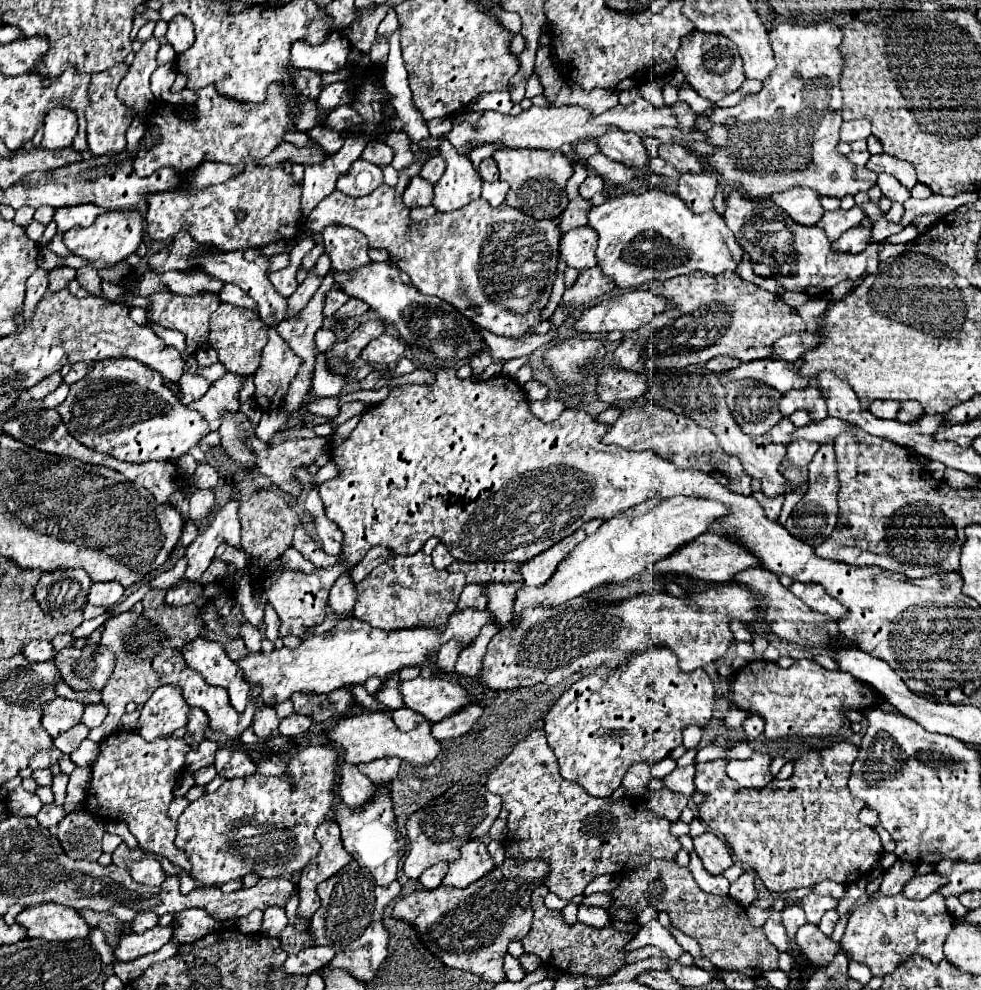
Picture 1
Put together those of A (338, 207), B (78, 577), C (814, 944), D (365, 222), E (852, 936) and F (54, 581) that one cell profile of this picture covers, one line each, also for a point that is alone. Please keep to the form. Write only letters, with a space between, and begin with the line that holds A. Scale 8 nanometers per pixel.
A D
B F
C
E

